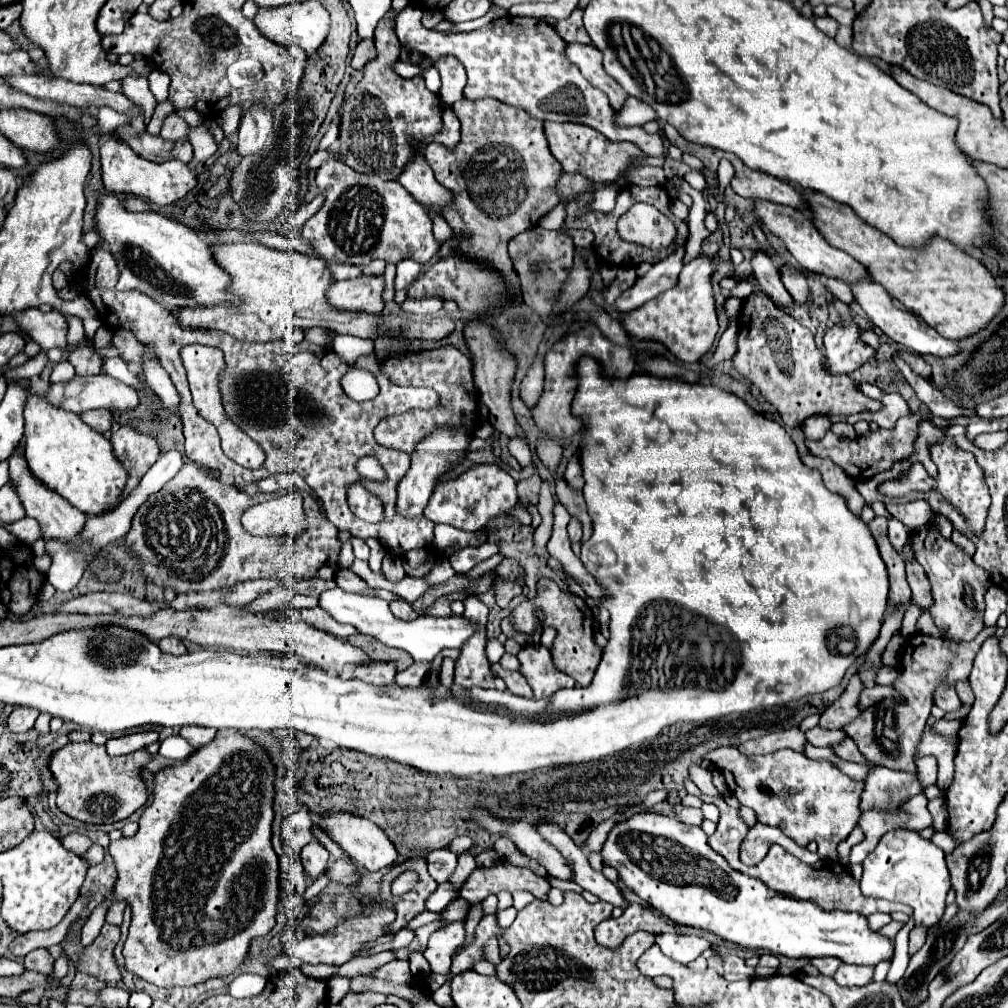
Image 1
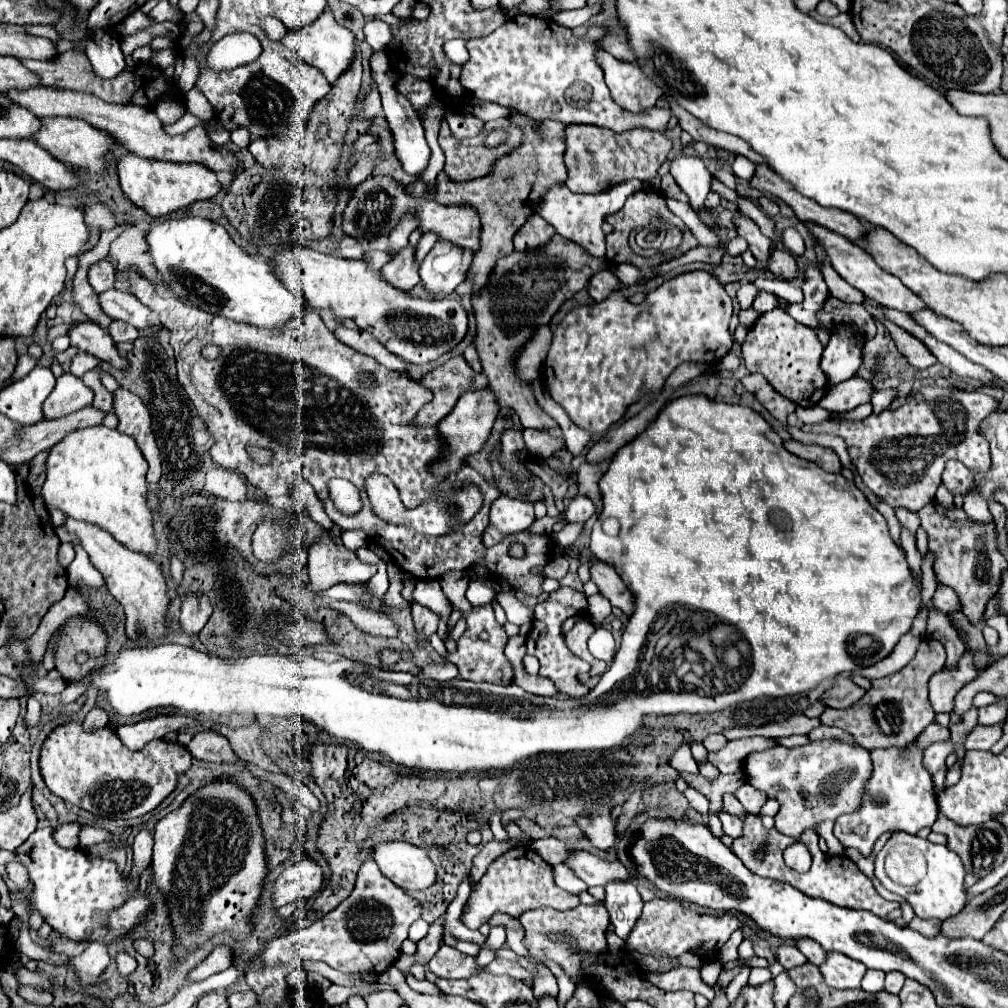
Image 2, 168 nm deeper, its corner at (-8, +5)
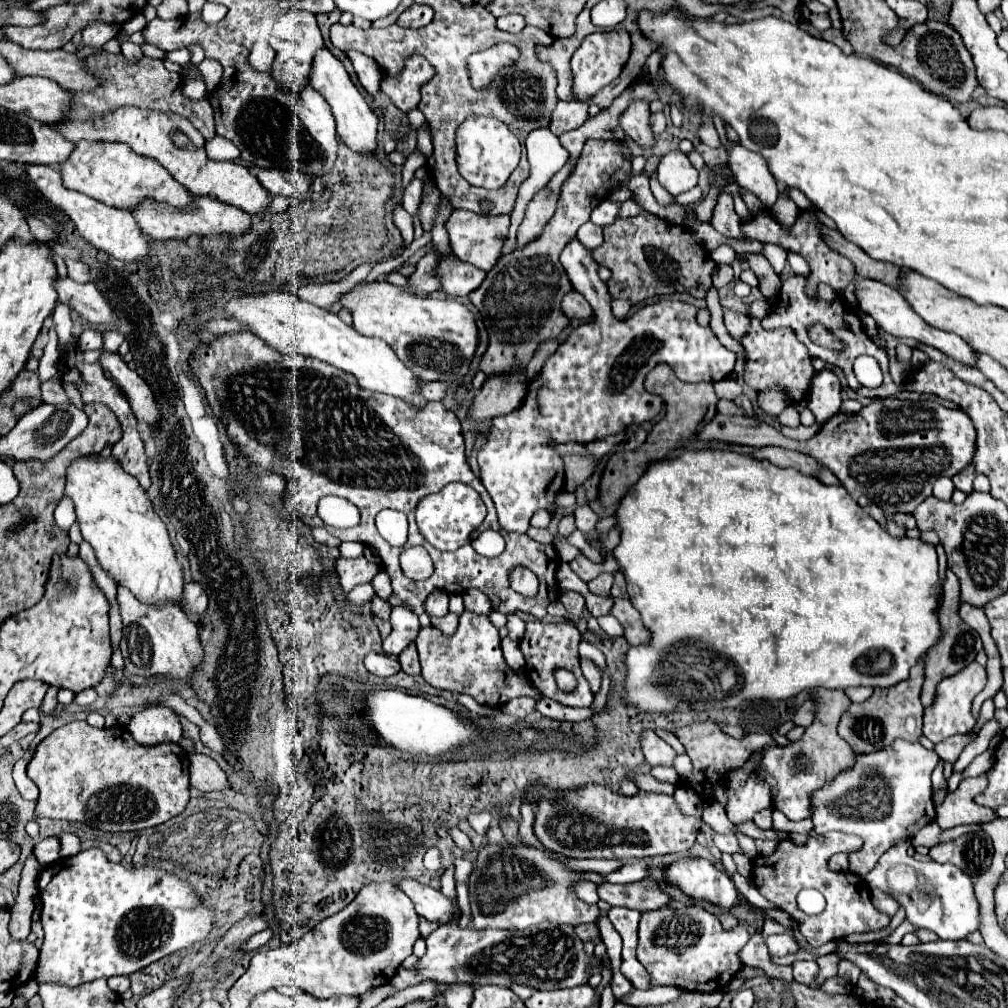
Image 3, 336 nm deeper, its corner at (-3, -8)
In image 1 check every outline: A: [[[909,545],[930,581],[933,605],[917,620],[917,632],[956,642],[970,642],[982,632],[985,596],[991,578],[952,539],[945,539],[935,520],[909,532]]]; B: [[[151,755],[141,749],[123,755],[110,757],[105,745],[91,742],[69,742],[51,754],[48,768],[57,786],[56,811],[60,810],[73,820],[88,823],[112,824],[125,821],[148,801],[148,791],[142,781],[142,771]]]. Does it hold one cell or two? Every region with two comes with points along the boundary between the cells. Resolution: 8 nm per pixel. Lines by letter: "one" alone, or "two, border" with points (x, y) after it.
A: two, border (929, 611), (931, 619), (945, 637)
B: one

